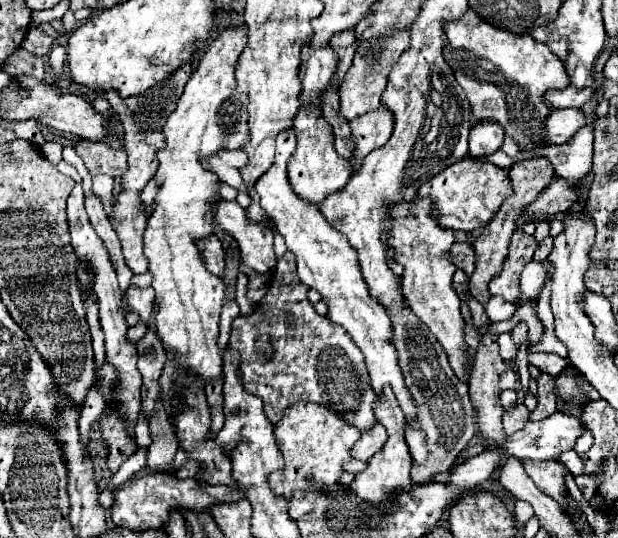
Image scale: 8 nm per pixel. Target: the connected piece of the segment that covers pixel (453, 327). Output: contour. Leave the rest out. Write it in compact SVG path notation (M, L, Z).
M415 198L413 204L397 204L391 210L395 224L391 232L385 232L387 244L395 248L395 262L403 264L403 296L409 308L419 316L419 320L431 330L447 352L449 364L461 382L469 382L473 368L473 356L465 342L465 320L461 316L461 300L453 288L455 264L451 262L451 246L455 244L455 234L439 226L437 220L429 216L429 204L423 198Z

